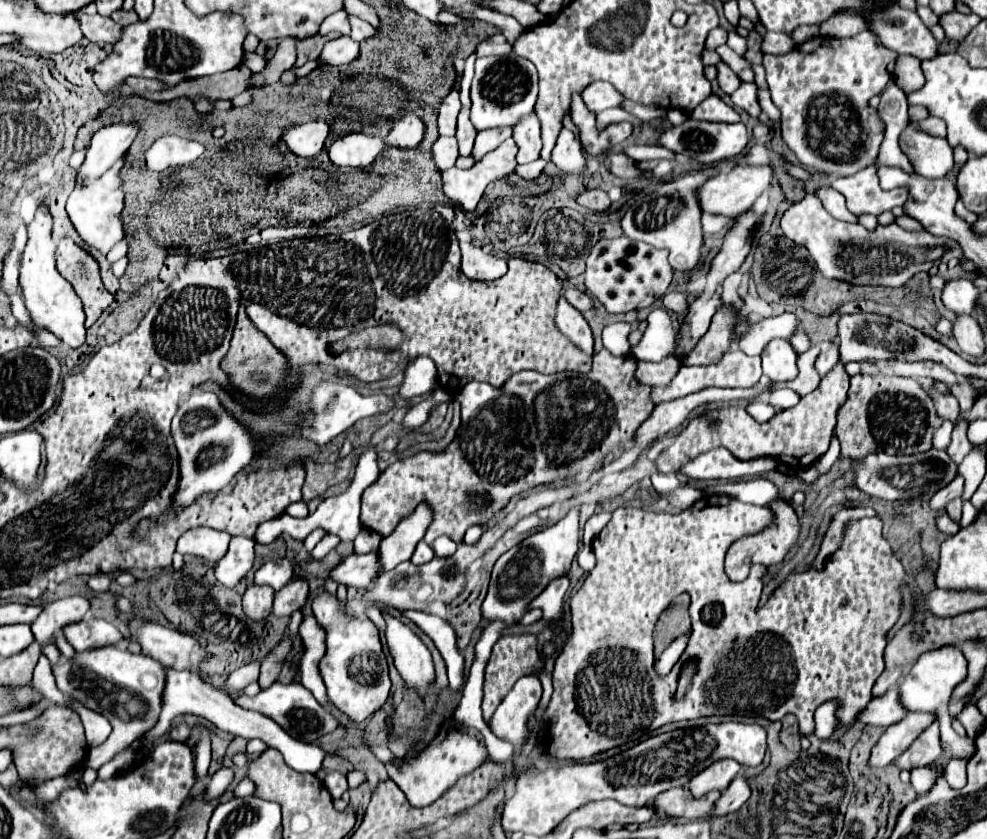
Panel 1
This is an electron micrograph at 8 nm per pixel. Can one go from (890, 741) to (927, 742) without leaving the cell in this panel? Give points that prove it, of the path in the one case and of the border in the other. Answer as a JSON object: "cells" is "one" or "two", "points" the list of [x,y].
{"cells":"two","points":[[894,762],[928,727],[930,727],[930,725],[932,725],[932,723],[935,723],[937,720],[939,720]]}

